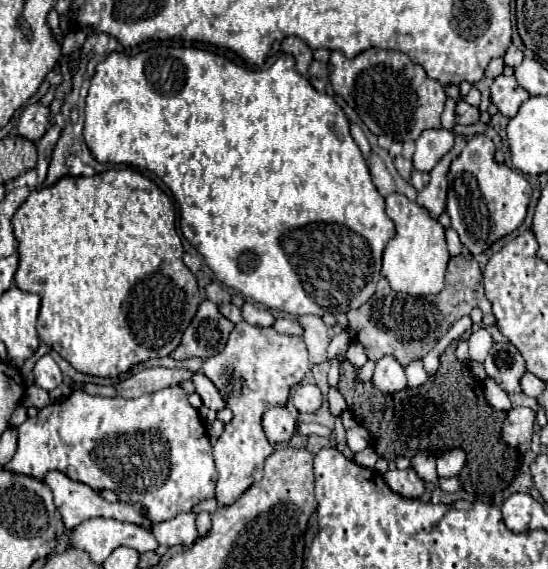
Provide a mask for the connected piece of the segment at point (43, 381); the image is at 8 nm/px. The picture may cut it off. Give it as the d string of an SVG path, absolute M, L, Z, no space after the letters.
M44 355L34 365L34 383L44 391L52 391L62 383L62 373L50 355Z

